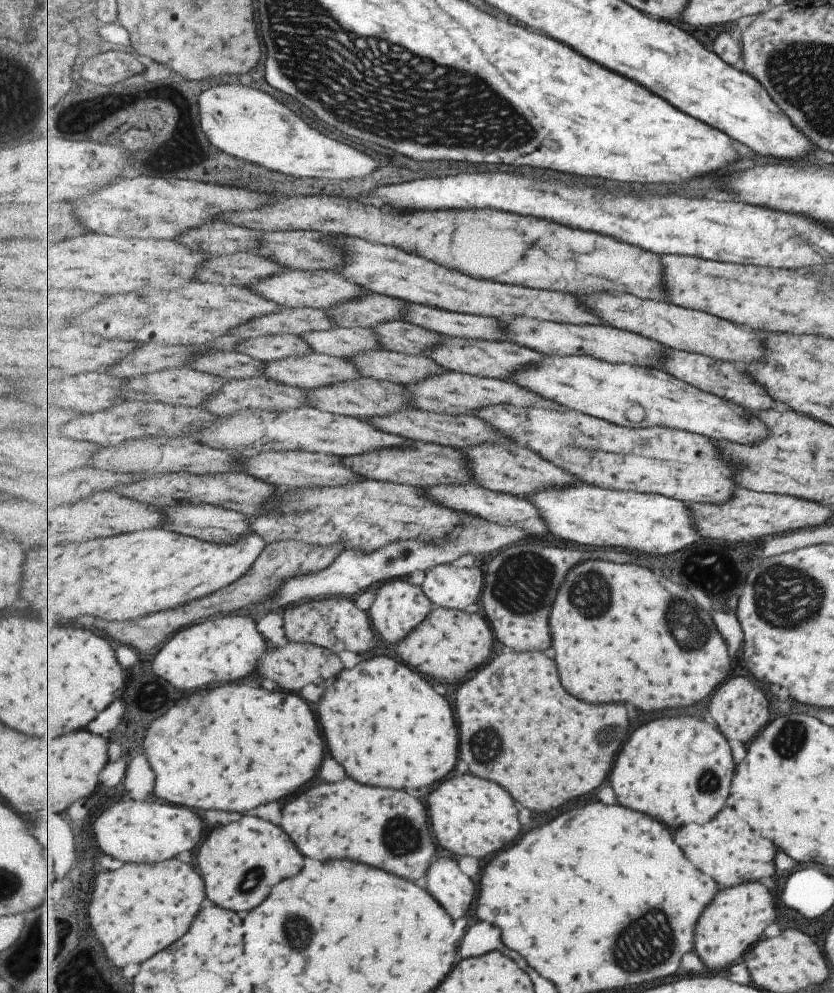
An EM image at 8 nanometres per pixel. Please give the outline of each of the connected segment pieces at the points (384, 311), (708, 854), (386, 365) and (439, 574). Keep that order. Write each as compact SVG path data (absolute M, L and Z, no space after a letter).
M373 293L343 302L326 312L339 327L374 329L385 322L405 321L407 304L403 299Z
M731 807L721 810L711 822L687 825L677 834L683 834L683 842L679 846L685 850L685 854L689 854L689 858L693 858L693 862L697 862L706 875L716 879L721 888L741 886L751 880L761 880L763 876L769 878L775 874L775 844L750 830L746 822L737 818Z
M389 349L373 350L348 358L357 366L363 377L373 377L379 381L390 381L405 386L413 386L425 378L449 372L443 364L423 356L400 353Z
M443 564L425 572L422 588L435 606L465 610L479 600L485 576L481 568Z

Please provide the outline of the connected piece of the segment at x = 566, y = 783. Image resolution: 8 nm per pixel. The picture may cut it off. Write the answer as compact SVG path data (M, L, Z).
M545 652L497 654L489 666L483 666L471 680L459 686L457 698L457 718L461 718L461 758L471 766L473 774L501 782L517 802L533 812L557 810L573 798L597 790L607 780L613 760L623 748L625 736L629 736L627 706L587 704L571 696L559 680L557 662Z

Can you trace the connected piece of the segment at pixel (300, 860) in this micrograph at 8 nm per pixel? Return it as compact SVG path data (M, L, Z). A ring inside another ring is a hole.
M243 816L239 822L215 828L197 850L198 868L205 877L208 898L215 904L249 912L259 906L275 884L297 874L305 866L305 856L277 824L257 816Z

